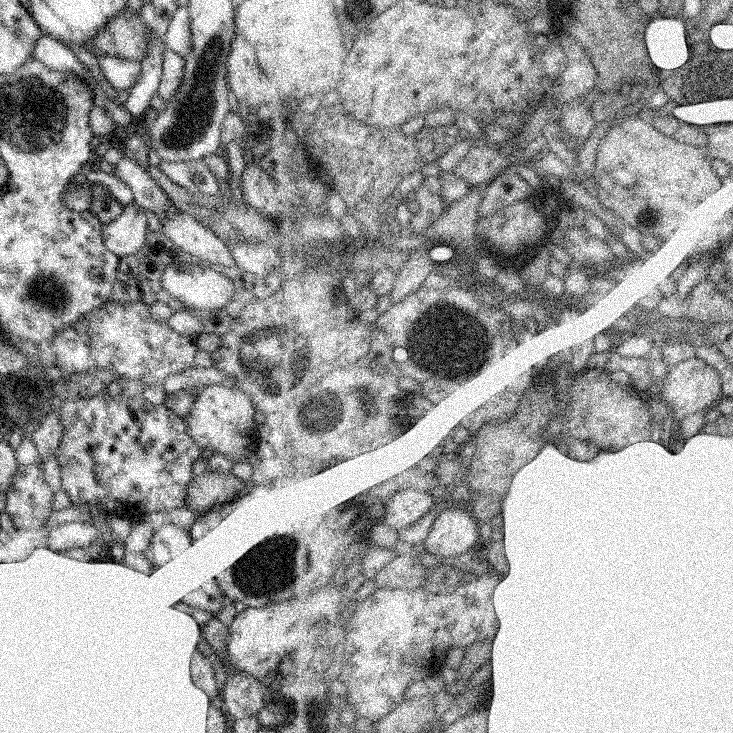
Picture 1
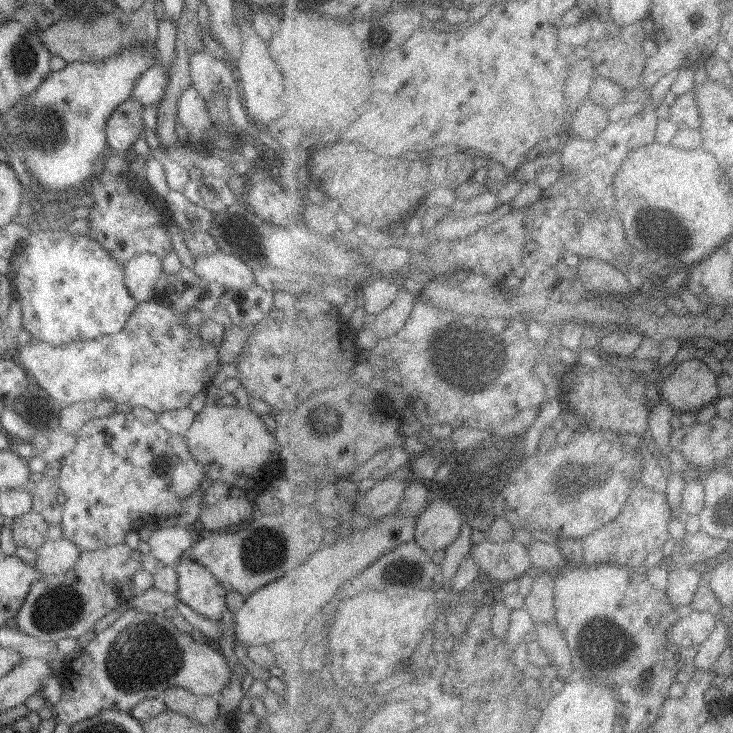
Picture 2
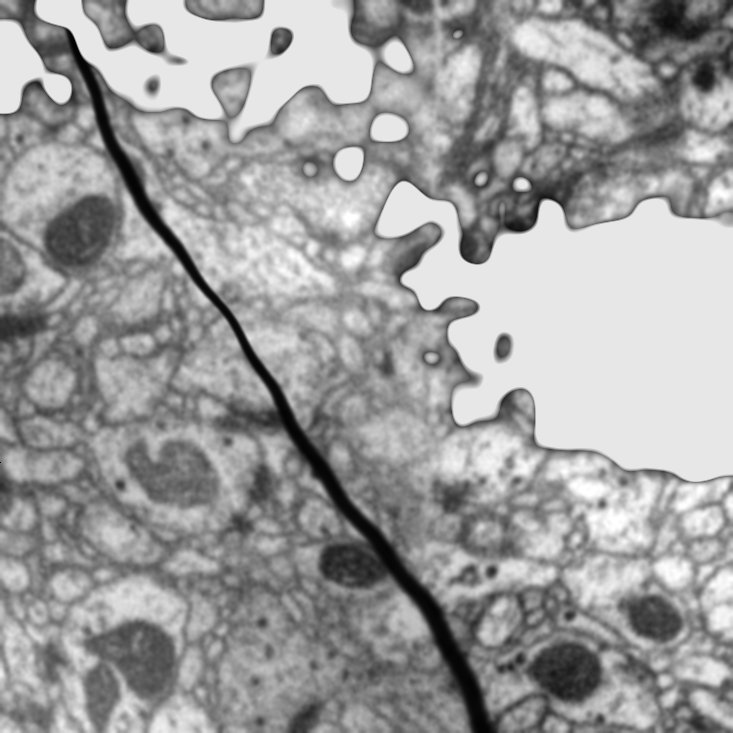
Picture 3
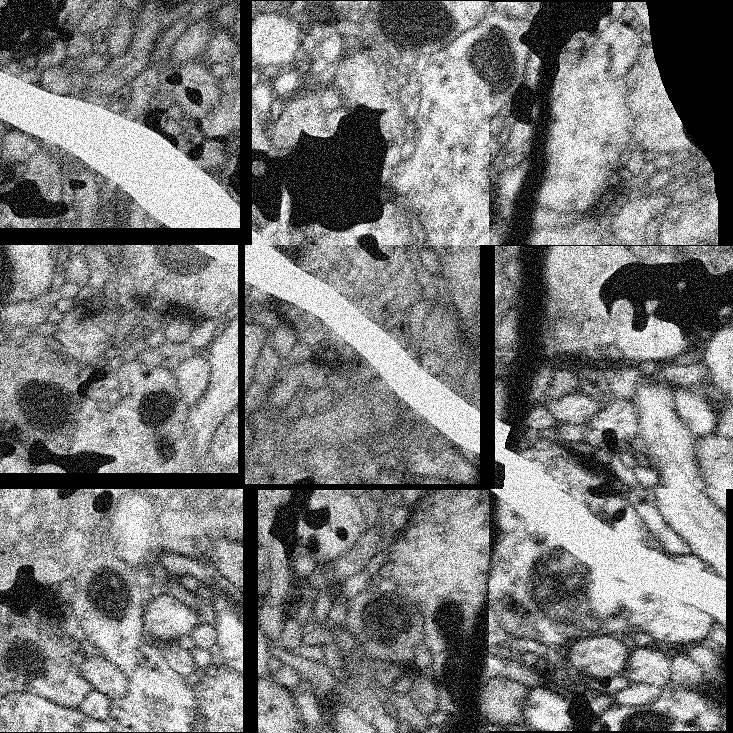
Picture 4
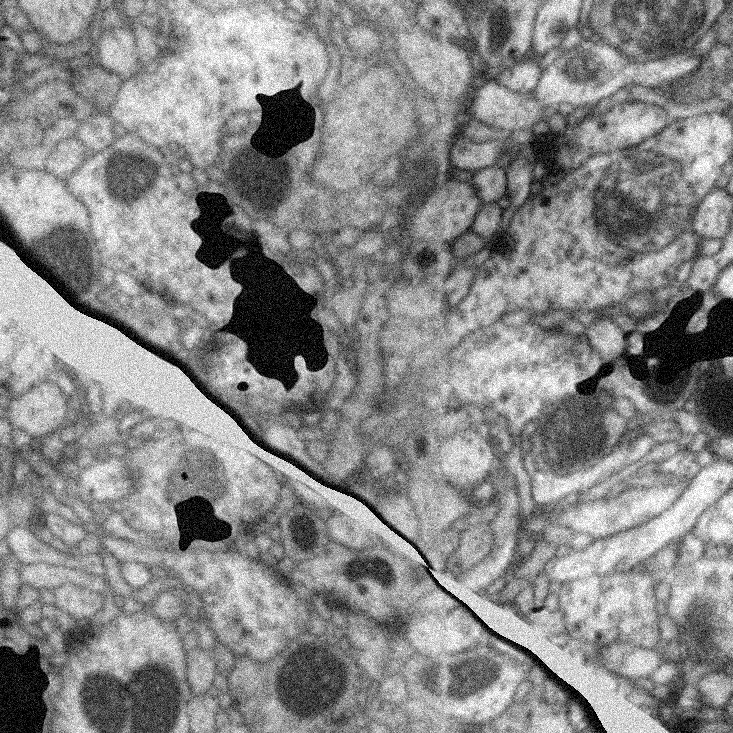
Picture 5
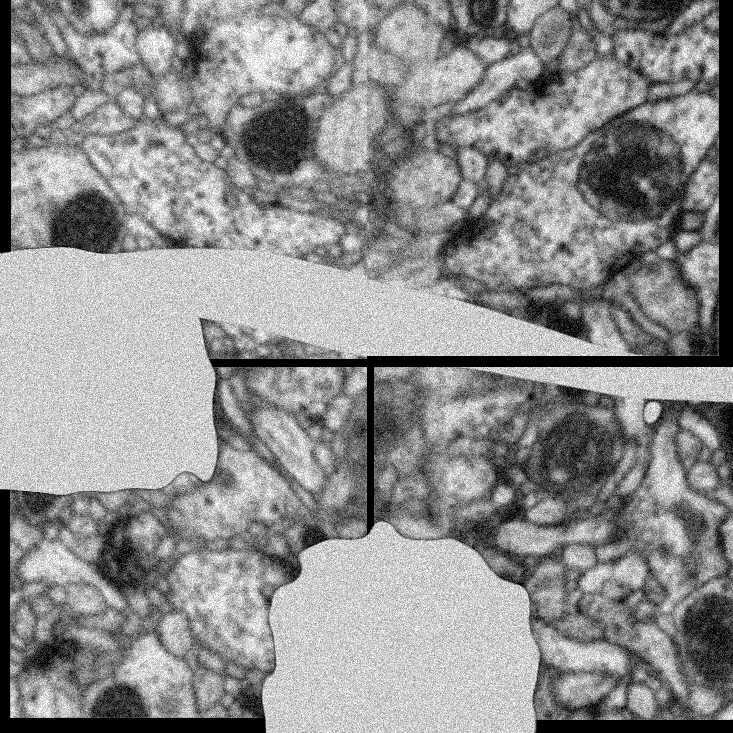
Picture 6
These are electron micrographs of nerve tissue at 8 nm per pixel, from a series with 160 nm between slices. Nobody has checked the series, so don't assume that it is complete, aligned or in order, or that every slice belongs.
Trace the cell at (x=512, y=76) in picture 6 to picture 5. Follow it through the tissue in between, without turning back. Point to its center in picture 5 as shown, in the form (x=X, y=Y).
(x=594, y=71)

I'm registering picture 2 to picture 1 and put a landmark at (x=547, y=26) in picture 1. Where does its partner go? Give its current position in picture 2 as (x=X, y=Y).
(x=559, y=43)

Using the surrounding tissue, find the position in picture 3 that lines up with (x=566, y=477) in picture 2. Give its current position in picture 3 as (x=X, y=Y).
(x=177, y=471)

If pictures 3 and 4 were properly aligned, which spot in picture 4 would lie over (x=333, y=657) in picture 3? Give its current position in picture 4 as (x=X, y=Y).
(x=66, y=420)

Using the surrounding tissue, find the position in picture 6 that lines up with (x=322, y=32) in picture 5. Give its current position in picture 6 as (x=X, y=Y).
(x=328, y=27)

